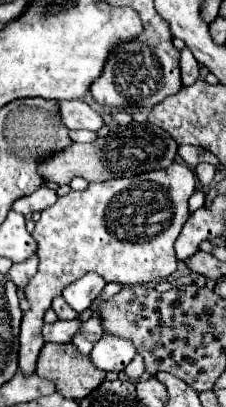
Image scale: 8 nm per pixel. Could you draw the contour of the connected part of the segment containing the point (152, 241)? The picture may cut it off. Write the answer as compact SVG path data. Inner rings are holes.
M172 163L168 169L142 173L132 179L88 183L84 191L70 191L68 195L58 197L58 201L52 207L40 213L40 219L36 221L36 227L32 231L32 237L38 241L40 267L24 291L30 303L30 311L24 313L20 327L18 361L20 361L20 371L24 375L30 375L36 369L38 353L46 343L42 339L42 325L44 325L42 317L50 309L52 299L62 295L64 287L78 281L82 275L90 271L102 275L106 283L120 283L120 285L144 285L156 279L164 279L176 271L174 241L178 239L182 225L188 219L188 199L194 193L194 189L196 189L196 181L190 167L182 163Z

